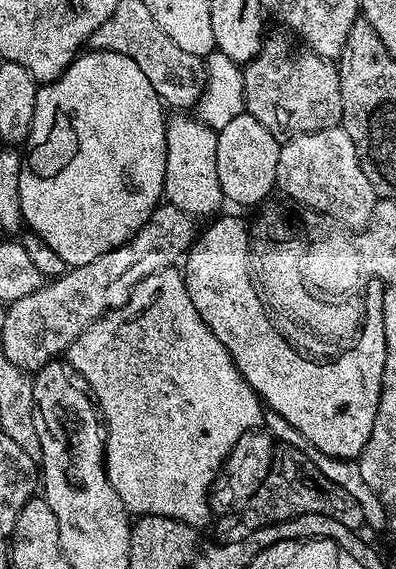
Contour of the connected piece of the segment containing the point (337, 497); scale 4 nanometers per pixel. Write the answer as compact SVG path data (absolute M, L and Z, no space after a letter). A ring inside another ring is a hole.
M280 445L275 450L266 479L243 506L242 512L244 512L244 529L248 531L310 512L338 519L338 522L354 530L359 530L364 525L362 507L358 507L354 495L342 491L338 483L330 483L330 479L326 479L326 475L322 475L322 471L314 467L314 463L305 453L289 445Z

